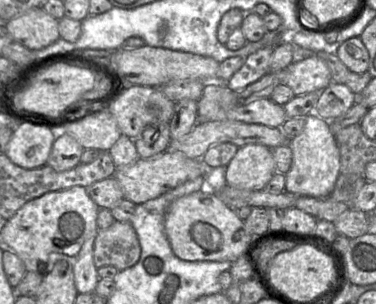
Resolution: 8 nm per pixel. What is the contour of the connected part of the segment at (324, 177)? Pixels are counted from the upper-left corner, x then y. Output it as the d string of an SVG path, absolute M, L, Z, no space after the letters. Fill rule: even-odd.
M314 113L309 114L302 131L289 141L289 147L292 164L285 174L285 191L317 199L328 198L340 175L340 152L331 123Z

